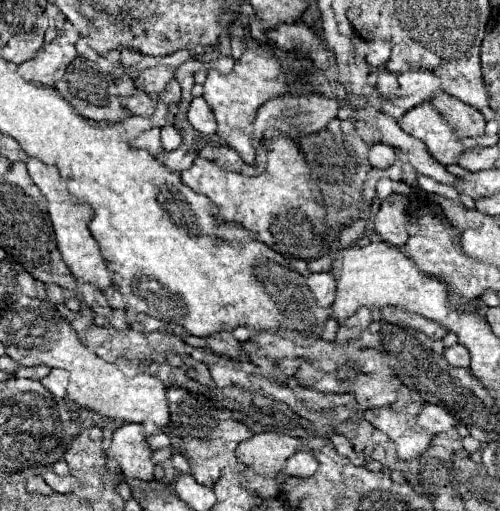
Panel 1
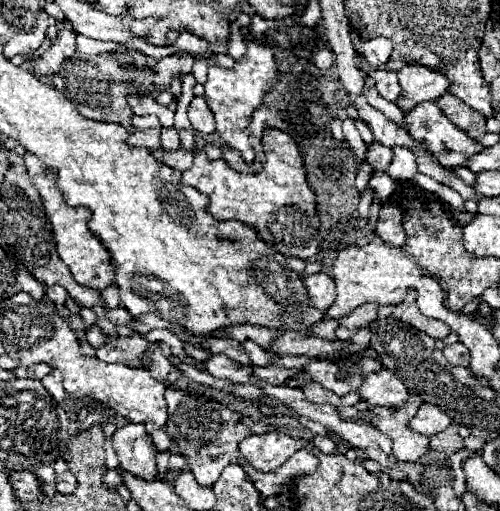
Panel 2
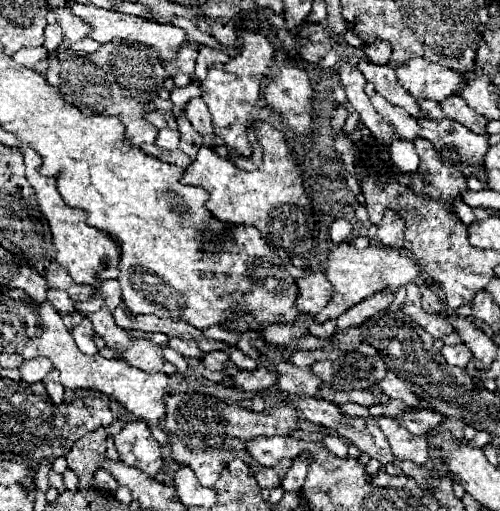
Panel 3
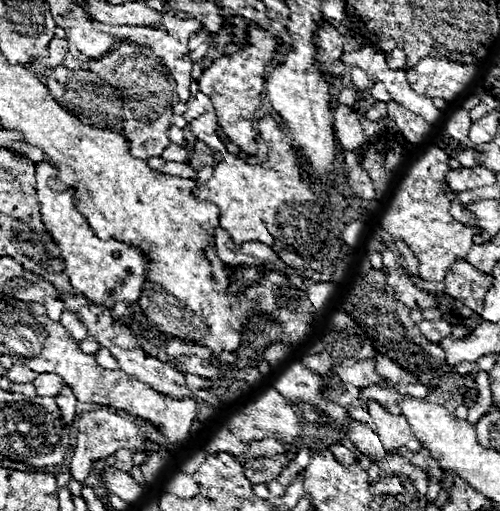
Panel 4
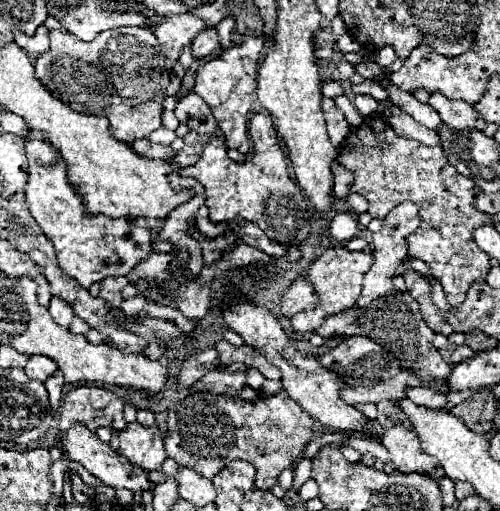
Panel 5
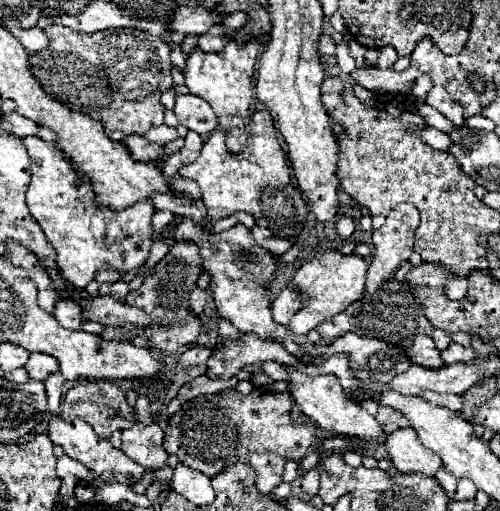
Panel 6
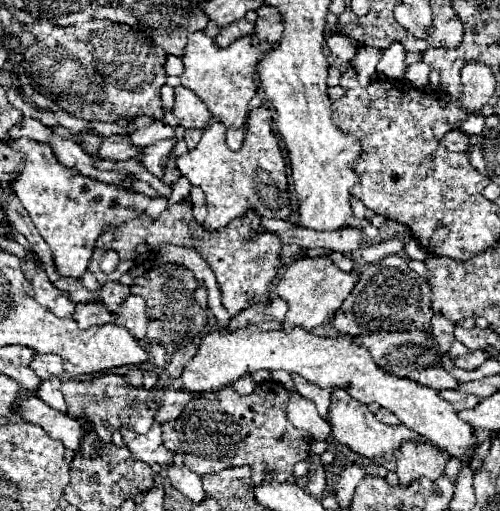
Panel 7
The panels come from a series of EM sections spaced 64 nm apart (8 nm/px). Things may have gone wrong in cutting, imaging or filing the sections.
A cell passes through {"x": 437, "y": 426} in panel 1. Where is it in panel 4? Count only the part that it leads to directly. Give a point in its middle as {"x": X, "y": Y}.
{"x": 390, "y": 399}

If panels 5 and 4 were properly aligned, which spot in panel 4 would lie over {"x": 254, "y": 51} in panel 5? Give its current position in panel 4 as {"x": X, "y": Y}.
{"x": 260, "y": 49}

